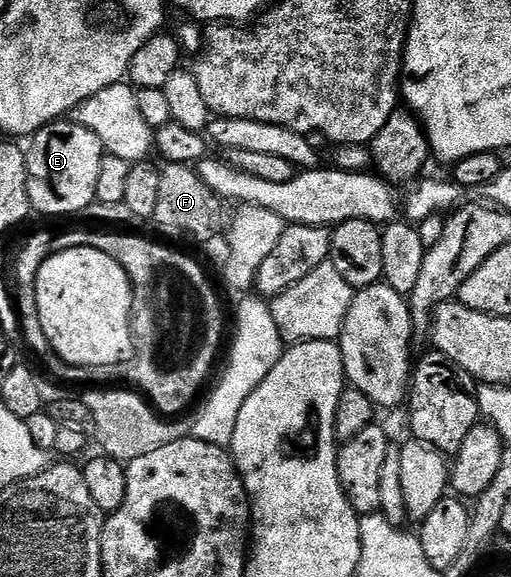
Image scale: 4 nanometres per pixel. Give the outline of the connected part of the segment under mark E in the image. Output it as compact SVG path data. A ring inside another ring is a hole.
M59 119L33 134L30 143L26 155L28 195L37 212L39 209L50 217L81 214L96 201L96 178L100 175L104 150L100 139L96 139L88 127L74 119Z

